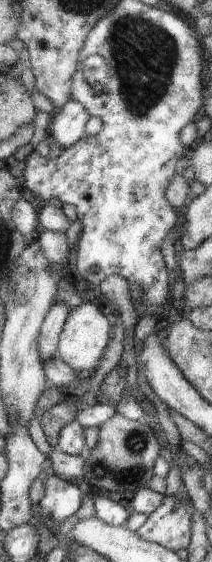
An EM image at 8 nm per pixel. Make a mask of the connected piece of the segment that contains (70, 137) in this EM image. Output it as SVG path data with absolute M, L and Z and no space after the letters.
M70 100L52 115L47 128L48 141L56 142L64 150L70 148L74 142L86 136L86 124L90 118L92 116L86 106Z

